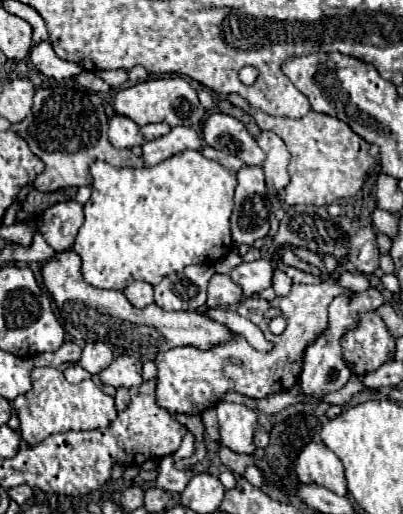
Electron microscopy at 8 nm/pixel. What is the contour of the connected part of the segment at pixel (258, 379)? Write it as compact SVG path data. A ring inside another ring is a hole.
M327 280L321 284L307 284L307 286L293 284L289 296L275 298L271 302L261 300L257 296L243 298L237 308L237 314L257 324L265 334L265 338L275 344L275 348L271 352L259 352L253 350L245 338L235 336L223 346L215 346L211 350L183 346L159 352L155 358L157 404L165 408L169 414L201 414L207 408L215 406L225 392L241 392L249 398L265 398L269 394L289 390L299 380L303 350L327 328L327 306L335 296L343 292L347 292L347 288L341 288L337 280ZM269 306L277 306L287 318L287 328L279 336L269 332L269 320L265 318L265 310Z

